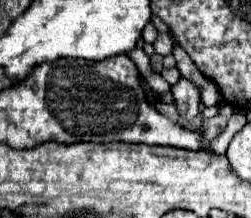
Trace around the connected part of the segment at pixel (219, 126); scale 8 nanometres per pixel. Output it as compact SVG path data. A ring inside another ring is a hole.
M223 106L219 116L205 120L205 126L203 126L203 140L205 140L205 148L209 148L209 142L211 142L213 138L217 138L217 136L225 130L225 124L227 124L227 120L229 120L229 116L231 116L231 114L233 114L233 108L231 108L231 106Z

